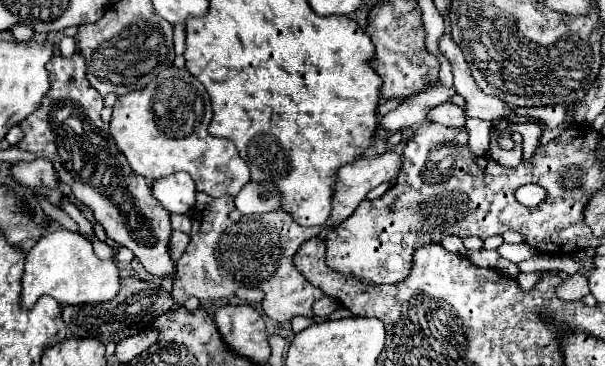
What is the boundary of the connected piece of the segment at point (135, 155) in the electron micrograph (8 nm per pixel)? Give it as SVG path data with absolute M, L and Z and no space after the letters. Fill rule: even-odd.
M169 70L169 78L153 80L139 92L119 96L111 116L111 136L131 170L147 180L159 180L179 170L191 174L197 190L219 198L237 192L249 180L249 168L239 158L231 140L215 138L207 132L211 122L211 102L203 84L187 70Z

